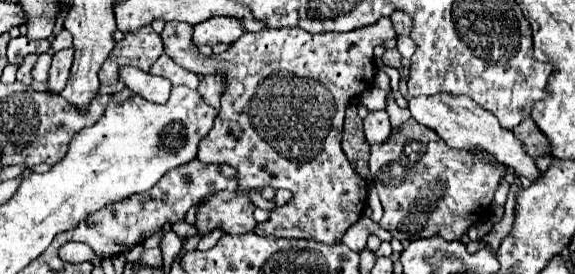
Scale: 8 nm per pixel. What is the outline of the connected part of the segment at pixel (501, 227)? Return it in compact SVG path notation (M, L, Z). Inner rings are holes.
M512 184L505 203L505 211L501 221L494 225L492 231L484 236L483 241L497 251L501 241L511 232L515 219L515 199L518 191L517 184Z

